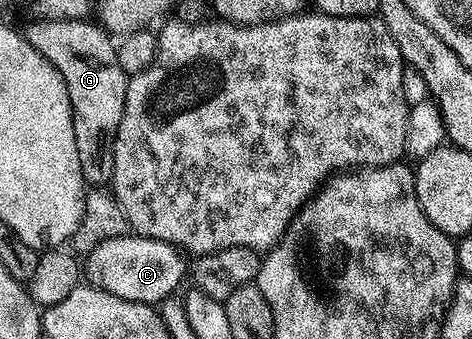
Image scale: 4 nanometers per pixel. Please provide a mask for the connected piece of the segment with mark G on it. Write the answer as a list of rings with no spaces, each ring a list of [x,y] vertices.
[[[89,20],[34,21],[32,25],[30,30],[24,31],[25,39],[55,67],[59,76],[63,76],[63,84],[67,84],[67,96],[75,128],[75,148],[79,152],[79,168],[83,172],[86,187],[108,187],[113,180],[113,141],[117,135],[119,120],[123,120],[123,108],[129,87],[129,78],[123,68],[119,68],[114,39],[102,30],[100,25]]]

